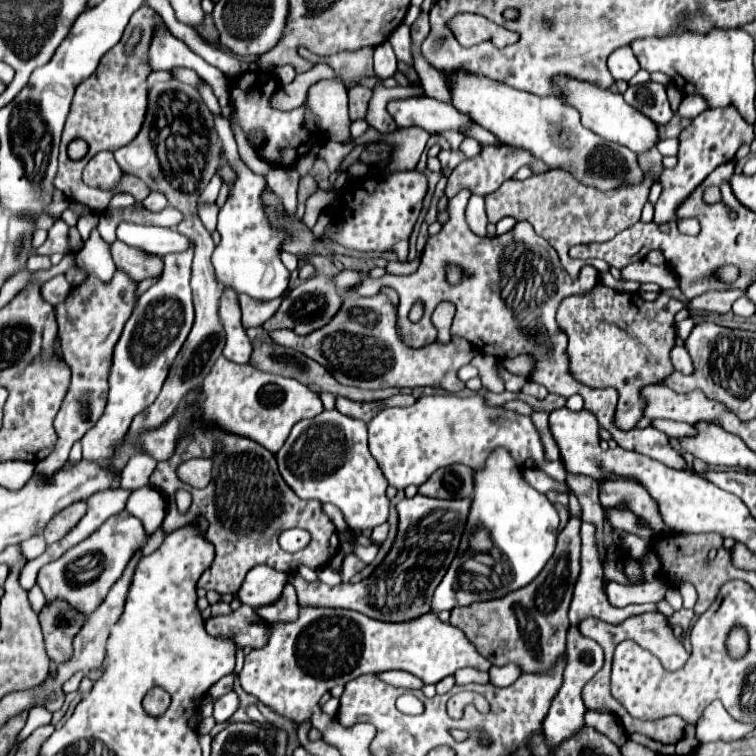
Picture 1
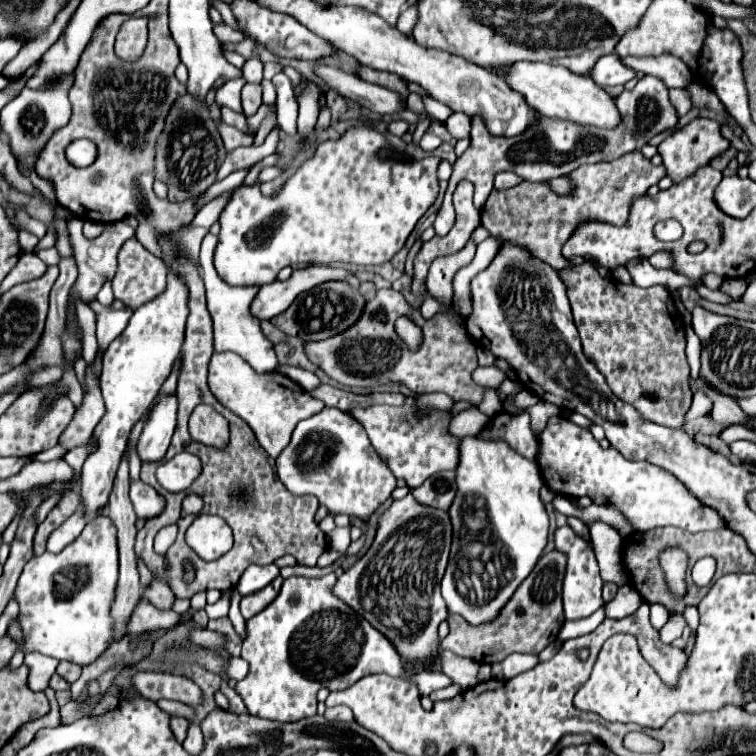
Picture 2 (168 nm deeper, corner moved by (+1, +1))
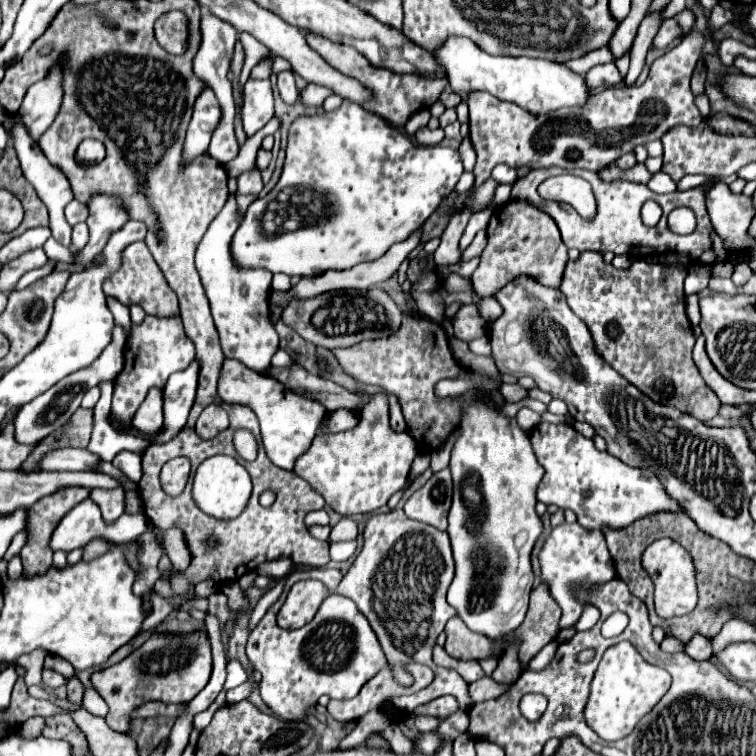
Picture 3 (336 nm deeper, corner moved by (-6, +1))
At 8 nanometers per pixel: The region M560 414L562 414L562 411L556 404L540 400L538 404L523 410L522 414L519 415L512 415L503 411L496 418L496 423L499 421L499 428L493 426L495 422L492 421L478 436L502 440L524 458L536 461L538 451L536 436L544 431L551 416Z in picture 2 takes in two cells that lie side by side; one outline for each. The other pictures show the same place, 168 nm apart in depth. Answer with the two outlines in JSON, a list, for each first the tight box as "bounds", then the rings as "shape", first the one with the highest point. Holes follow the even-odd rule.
[{"bounds":[525,400,562,437],"shape":[[[543,400],[538,401],[538,404],[533,405],[532,408],[526,409],[525,411],[530,415],[534,437],[540,435],[540,432],[544,431],[544,428],[548,424],[548,420],[551,416],[562,414],[562,411],[556,404],[550,404]]]},{"bounds":[478,410,538,461],"shape":[[[523,410],[522,414],[512,415],[503,411],[497,416],[496,423],[498,421],[499,428],[493,426],[495,422],[492,421],[478,436],[486,439],[502,440],[524,458],[536,461],[538,442],[537,437],[533,436],[528,412]]]}]

